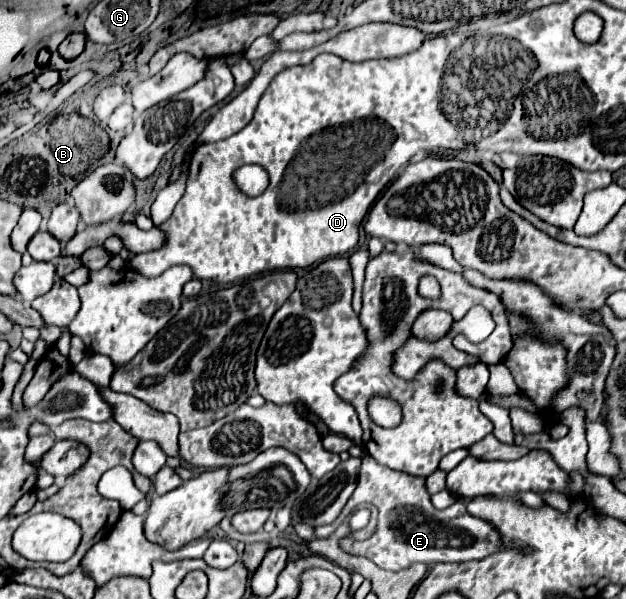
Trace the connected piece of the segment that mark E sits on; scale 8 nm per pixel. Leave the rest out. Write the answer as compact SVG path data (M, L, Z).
M365 454L363 464L359 468L357 488L353 498L349 498L341 516L329 524L315 528L317 538L331 536L339 522L347 518L347 512L353 512L357 504L369 502L379 508L379 526L377 532L363 542L361 554L367 556L383 570L403 570L411 564L439 564L439 562L463 562L463 560L483 560L505 548L501 534L487 520L475 518L467 512L465 504L457 500L447 510L437 510L427 494L425 478L409 476L405 472L397 472L377 464L369 454Z

